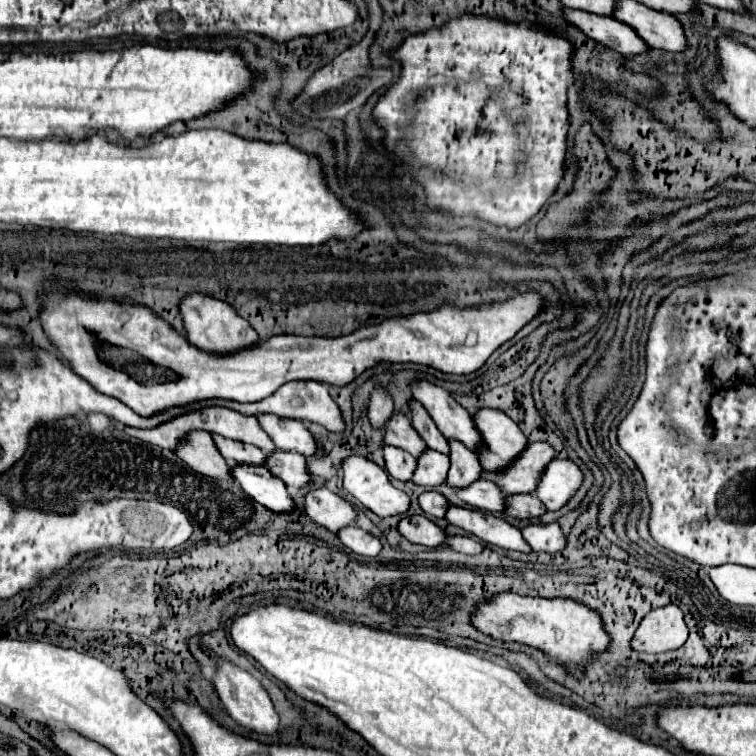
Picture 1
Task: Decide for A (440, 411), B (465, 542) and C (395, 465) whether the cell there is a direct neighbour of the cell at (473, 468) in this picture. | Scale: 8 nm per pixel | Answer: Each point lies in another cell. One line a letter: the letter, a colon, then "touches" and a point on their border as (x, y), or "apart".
A: touches (461, 442)
B: apart
C: apart

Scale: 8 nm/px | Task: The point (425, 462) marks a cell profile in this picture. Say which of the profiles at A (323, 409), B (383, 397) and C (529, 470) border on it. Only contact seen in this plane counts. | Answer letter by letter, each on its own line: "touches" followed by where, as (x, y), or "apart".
A: apart
B: apart
C: apart

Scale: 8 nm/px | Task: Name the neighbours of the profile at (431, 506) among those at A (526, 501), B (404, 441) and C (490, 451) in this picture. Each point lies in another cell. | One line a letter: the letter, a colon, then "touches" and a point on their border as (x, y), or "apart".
A: apart
B: apart
C: apart

